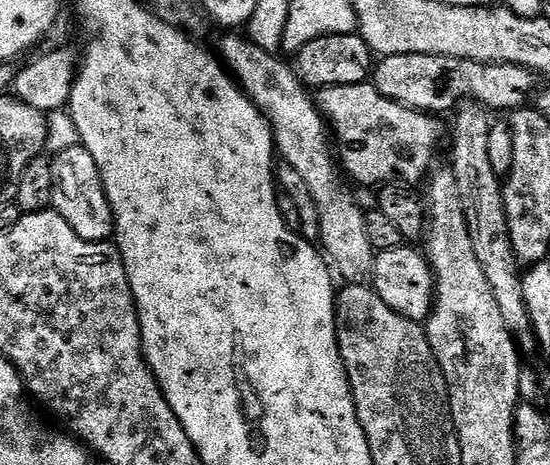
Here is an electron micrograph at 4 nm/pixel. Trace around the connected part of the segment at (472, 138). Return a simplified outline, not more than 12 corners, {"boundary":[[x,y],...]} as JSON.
{"boundary":[[454,111],[449,168],[512,335],[532,327],[491,163],[492,115]]}

